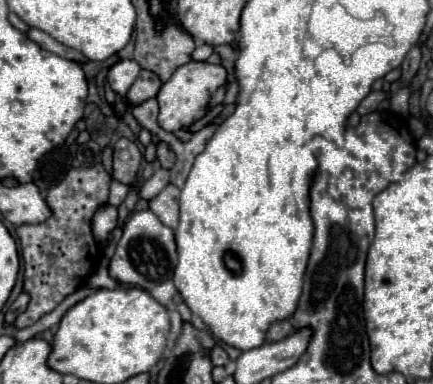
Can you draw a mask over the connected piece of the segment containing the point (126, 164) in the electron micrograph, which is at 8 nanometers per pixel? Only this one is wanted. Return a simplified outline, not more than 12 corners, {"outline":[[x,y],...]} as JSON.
{"outline":[[128,138],[114,146],[112,176],[132,184],[138,174],[142,152]]}

